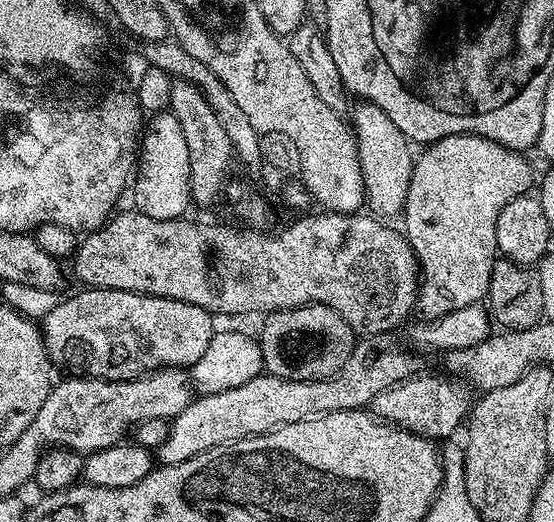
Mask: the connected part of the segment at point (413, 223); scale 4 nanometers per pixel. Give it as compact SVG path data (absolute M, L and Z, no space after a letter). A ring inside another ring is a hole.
M456 133L454 137L426 144L422 149L425 150L416 154L413 163L403 210L403 232L417 255L419 266L416 316L419 315L421 321L434 321L443 315L451 315L451 311L459 311L459 307L471 307L488 298L491 271L499 259L496 243L499 213L513 197L528 194L532 185L534 188L535 177L533 181L533 169L524 152L471 133Z

